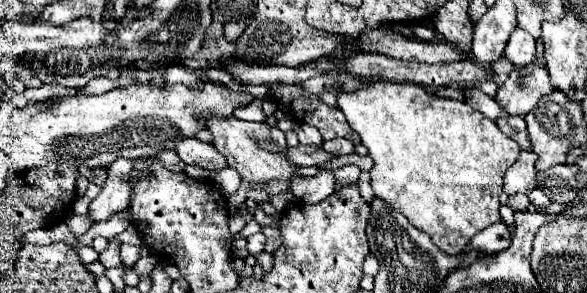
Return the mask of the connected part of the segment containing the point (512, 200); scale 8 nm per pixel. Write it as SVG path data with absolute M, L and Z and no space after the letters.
M513 194L513 196L509 196L507 206L509 206L513 212L529 210L529 198L527 198L527 194Z

